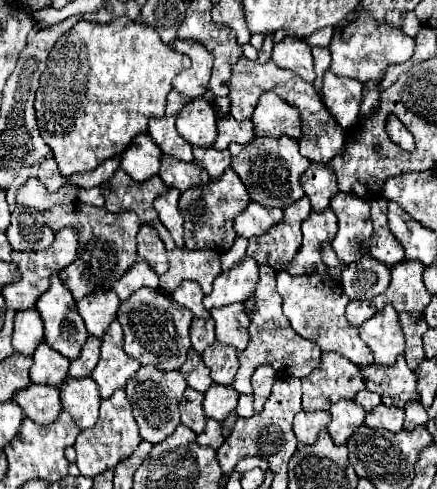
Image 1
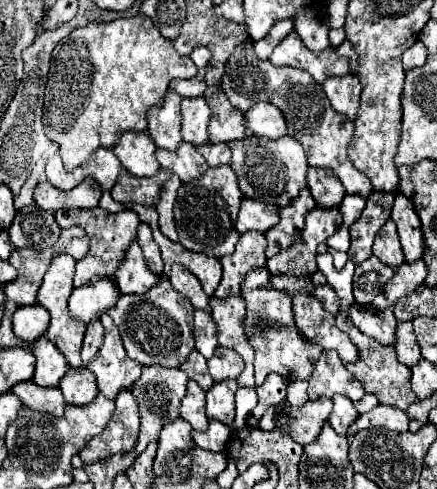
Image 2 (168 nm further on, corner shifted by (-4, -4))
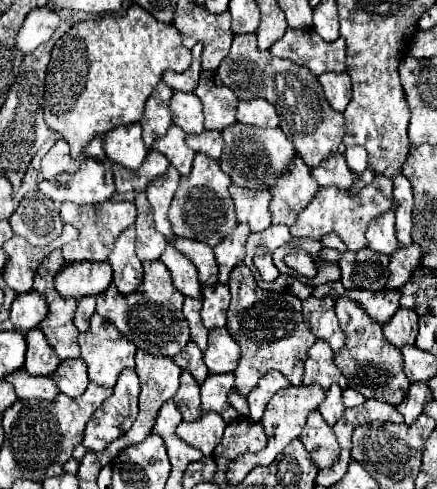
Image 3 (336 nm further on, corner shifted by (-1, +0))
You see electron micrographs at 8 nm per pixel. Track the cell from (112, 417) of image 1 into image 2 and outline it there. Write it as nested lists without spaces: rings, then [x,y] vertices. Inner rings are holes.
[[[123,389],[115,399],[115,413],[109,425],[97,437],[93,437],[81,451],[79,457],[85,465],[105,461],[117,453],[135,451],[139,435],[139,411],[137,401],[129,389]]]

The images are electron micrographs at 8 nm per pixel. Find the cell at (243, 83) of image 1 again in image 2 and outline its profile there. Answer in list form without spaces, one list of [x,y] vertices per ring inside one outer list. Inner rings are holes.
[[[245,43],[239,45],[231,55],[225,67],[221,87],[227,99],[231,101],[231,105],[235,105],[235,109],[239,109],[241,113],[251,109],[259,101],[269,101],[277,105],[285,115],[289,135],[303,145],[311,167],[333,171],[333,175],[341,179],[349,195],[361,195],[367,199],[373,193],[371,181],[367,181],[367,177],[351,165],[351,159],[347,155],[351,137],[355,133],[351,121],[343,119],[343,115],[333,111],[321,85],[315,83],[307,71],[293,69],[293,67],[275,67],[269,61],[261,61],[253,51],[253,43]]]

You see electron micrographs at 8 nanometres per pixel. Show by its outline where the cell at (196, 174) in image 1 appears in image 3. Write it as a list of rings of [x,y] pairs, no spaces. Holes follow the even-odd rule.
[[[172,125],[166,135],[158,137],[152,145],[152,149],[160,151],[162,155],[168,157],[168,161],[182,173],[190,173],[192,169],[192,161],[194,161],[194,151],[188,149],[186,141],[184,141],[184,131],[176,125]]]

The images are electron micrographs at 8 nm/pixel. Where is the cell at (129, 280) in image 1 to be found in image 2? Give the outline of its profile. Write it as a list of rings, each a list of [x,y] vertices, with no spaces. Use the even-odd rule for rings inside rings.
[[[133,243],[127,251],[125,261],[119,265],[115,273],[115,283],[123,295],[131,293],[147,293],[155,283],[159,281],[159,275],[147,269],[147,263],[143,261],[143,251],[137,243]]]

